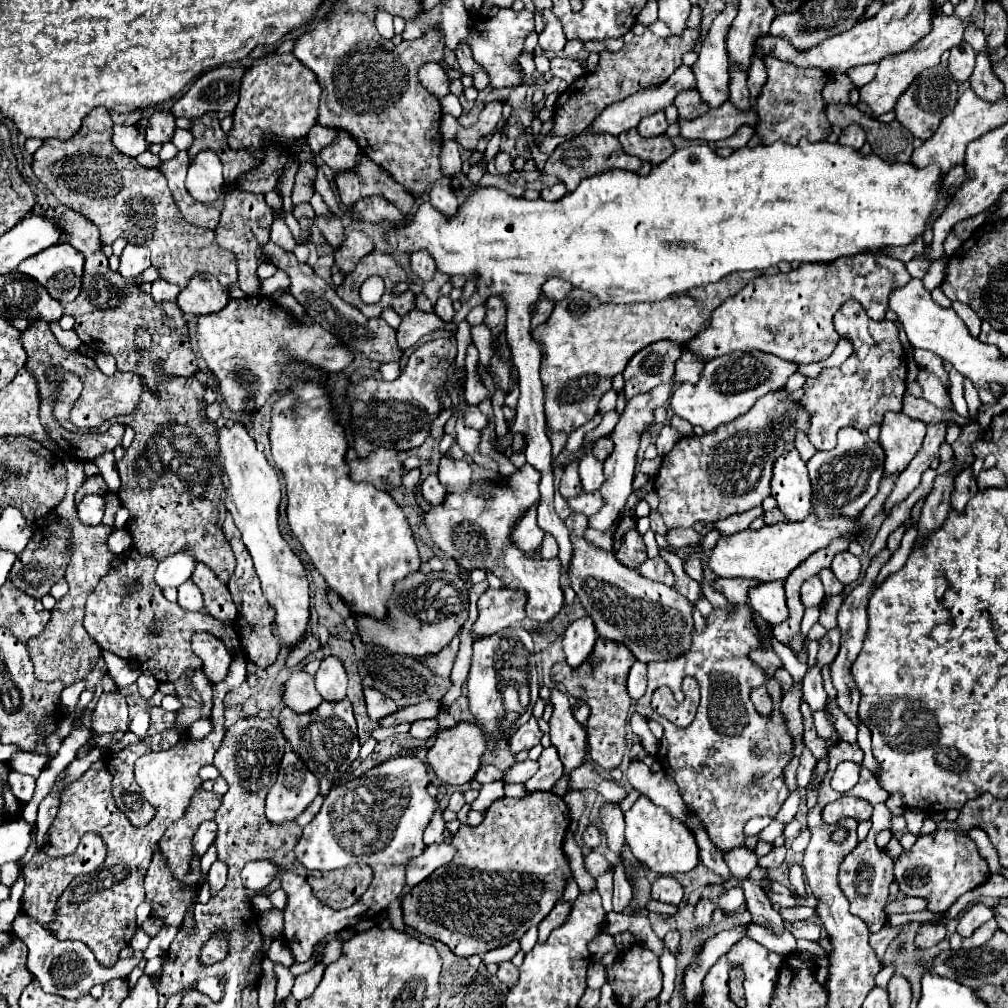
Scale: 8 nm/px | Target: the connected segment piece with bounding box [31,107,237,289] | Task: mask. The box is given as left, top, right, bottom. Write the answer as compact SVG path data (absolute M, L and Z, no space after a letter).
M95 107L83 121L79 135L73 139L43 141L43 145L33 153L33 173L65 207L79 211L97 225L103 249L111 247L111 243L119 237L127 239L131 245L149 247L151 257L155 259L153 267L159 271L159 277L179 285L181 289L187 287L195 273L215 275L223 287L237 283L235 255L231 255L231 251L223 251L217 245L215 233L211 229L193 227L181 219L181 213L171 199L167 179L159 169L141 167L139 193L123 189L131 181L131 171L121 167L117 161L119 153L111 141L111 127L113 121L109 111L105 107Z

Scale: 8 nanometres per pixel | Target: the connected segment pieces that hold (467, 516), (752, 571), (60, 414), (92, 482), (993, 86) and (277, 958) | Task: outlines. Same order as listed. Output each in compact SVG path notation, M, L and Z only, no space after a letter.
M523 465L507 477L499 473L490 479L481 475L471 481L465 493L447 493L441 505L427 505L427 511L421 511L419 521L429 531L431 543L463 571L471 573L473 569L489 569L505 583L505 589L525 591L527 617L543 623L553 619L563 607L559 559L555 557L551 561L537 561L533 557L527 557L525 551L521 551L511 541L515 525L533 505L541 501L539 481L541 473L531 465Z
M809 515L803 521L785 521L777 525L765 525L759 531L745 529L739 533L733 533L729 537L719 537L717 545L711 551L703 551L701 543L687 545L681 549L673 549L673 553L687 563L693 555L699 557L701 563L707 565L709 571L713 571L717 577L745 577L745 579L757 579L757 581L773 581L773 579L785 579L799 563L803 563L811 553L817 549L823 549L841 535L855 533L857 523L851 519L815 519Z
M51 367L47 372L47 376L49 381L56 382L59 379L61 381L61 391L57 395L57 401L55 401L55 417L61 423L61 427L65 427L65 429L69 429L69 431L75 433L91 431L92 429L77 429L71 423L71 419L69 419L69 411L71 411L73 403L77 401L77 397L80 397L83 389L83 384L79 377L74 373L69 373L56 367Z
M101 475L87 477L87 479L85 479L85 483L77 489L75 499L79 501L79 497L85 497L85 495L89 495L89 493L107 493L107 485L105 485L105 481L103 481L103 477L101 477Z
M979 51L977 57L975 57L977 65L973 69L973 75L969 77L969 83L971 83L971 89L981 97L985 99L987 103L995 103L999 99L1003 99L1005 95L1005 87L999 79L995 79L993 75L993 67L991 67L991 59L989 59L989 53L987 51Z
M277 939L277 941L271 943L271 947L269 947L269 951L267 951L267 957L269 957L273 963L293 965L291 951L287 951L287 943L283 943L283 939Z

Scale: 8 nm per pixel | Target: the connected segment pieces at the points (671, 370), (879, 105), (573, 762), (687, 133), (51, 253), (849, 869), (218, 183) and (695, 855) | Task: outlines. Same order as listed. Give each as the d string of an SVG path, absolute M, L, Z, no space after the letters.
M669 339L651 343L649 347L637 351L623 371L623 377L625 377L625 389L623 391L625 391L627 399L631 399L633 395L639 395L639 393L647 393L657 385L673 383L675 381L675 361L679 357L681 357L681 345L675 341L669 341Z
M935 15L933 19L933 29L929 35L925 35L921 41L915 43L915 47L903 51L903 53L897 53L897 55L889 55L885 59L879 61L879 69L877 69L877 75L871 83L867 83L865 87L859 89L859 95L861 95L861 103L865 103L869 109L871 109L871 115L877 119L881 117L883 113L891 111L899 99L899 95L911 85L911 81L927 67L935 67L939 63L939 57L943 51L959 45L963 41L963 31L967 27L969 19L967 21L961 21L957 19L955 15L953 17L947 17L947 15Z
M551 689L553 715L549 719L551 743L559 749L559 759L565 771L571 771L583 763L585 753L585 731L573 717L569 699L563 691Z
M723 103L715 109L709 109L699 119L679 119L679 135L683 139L697 141L721 141L731 137L741 125L755 125L755 105L745 113L735 109L731 103Z
M57 243L25 259L19 271L37 279L59 303L69 303L79 295L83 277L83 255L69 243Z
M875 805L869 835L865 837L865 841L861 841L855 847L855 851L851 851L847 855L847 859L841 863L841 869L839 869L839 887L841 887L843 895L849 899L849 903L851 903L851 913L859 915L869 925L871 933L879 931L887 921L887 915L885 915L883 907L887 905L889 885L893 881L893 859L883 849L879 849L875 845L875 840L878 833L885 829L890 830L891 819L892 814L886 805Z
M203 151L189 165L187 173L187 191L195 201L215 203L223 195L223 167L219 157L213 151Z
M641 795L633 807L625 813L625 839L631 853L653 873L657 875L673 875L691 871L699 863L699 849L695 845L693 833L683 827L683 823L675 823L661 807L655 807L645 795Z

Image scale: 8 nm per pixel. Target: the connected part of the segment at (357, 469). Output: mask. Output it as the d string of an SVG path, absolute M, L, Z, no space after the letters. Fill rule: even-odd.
M377 449L365 459L349 461L349 477L353 481L371 483L375 489L383 491L399 487L403 473L403 463L391 449ZM377 477L381 477L379 483Z

